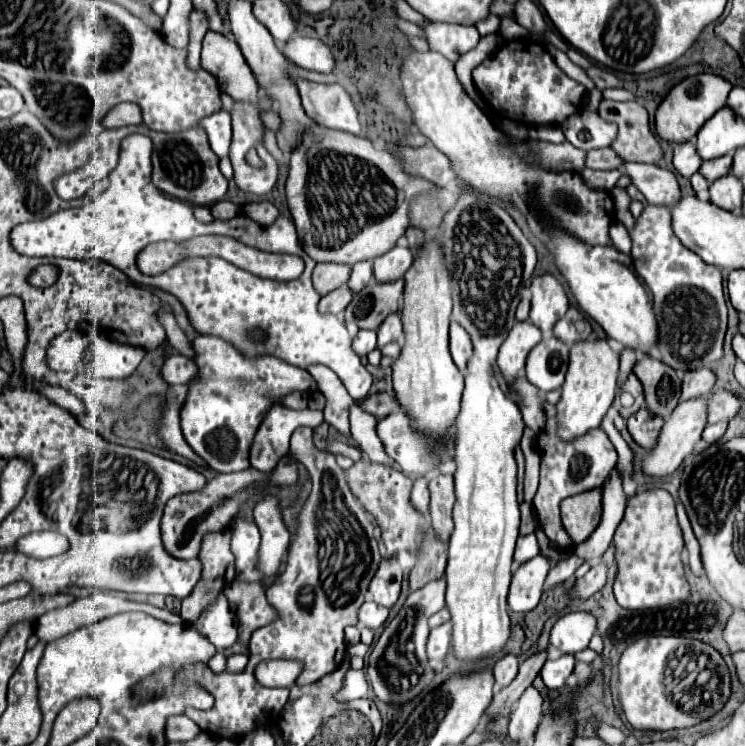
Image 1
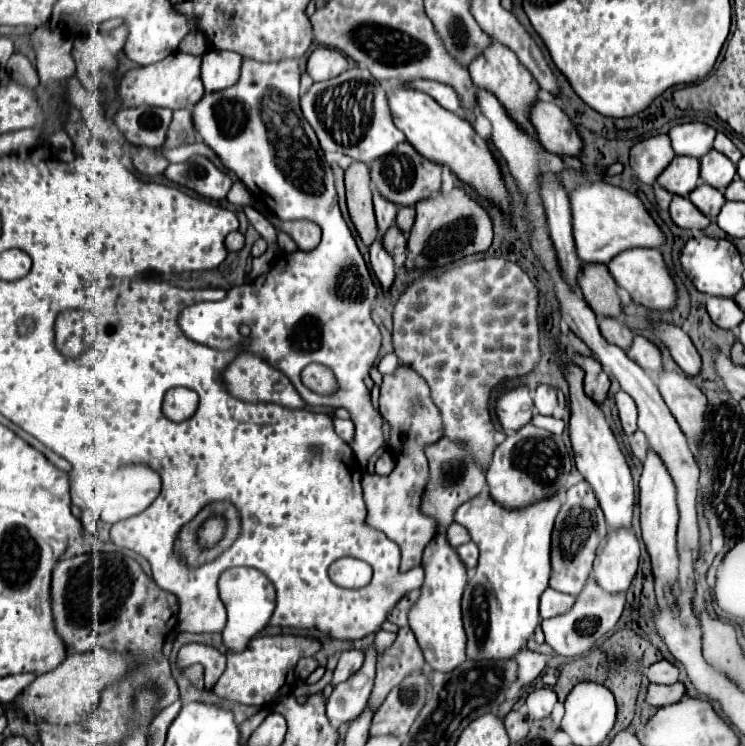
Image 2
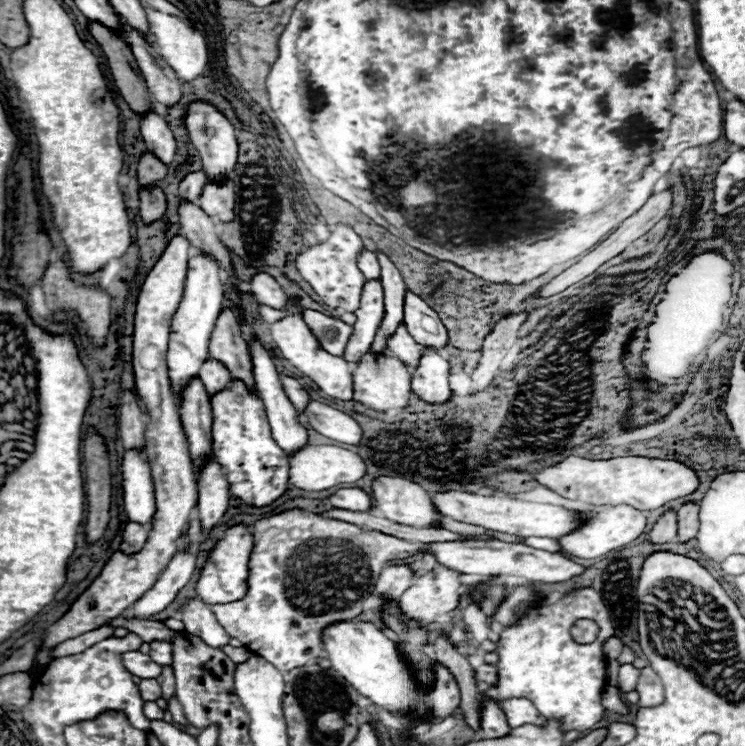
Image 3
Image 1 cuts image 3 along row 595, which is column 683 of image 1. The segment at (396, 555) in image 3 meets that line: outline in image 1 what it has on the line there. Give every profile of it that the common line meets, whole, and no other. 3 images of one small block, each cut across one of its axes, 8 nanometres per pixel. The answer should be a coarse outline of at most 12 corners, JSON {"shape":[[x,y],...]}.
{"shape":[[644,204],[632,266],[654,296],[656,350],[684,372],[724,354],[720,270]]}

